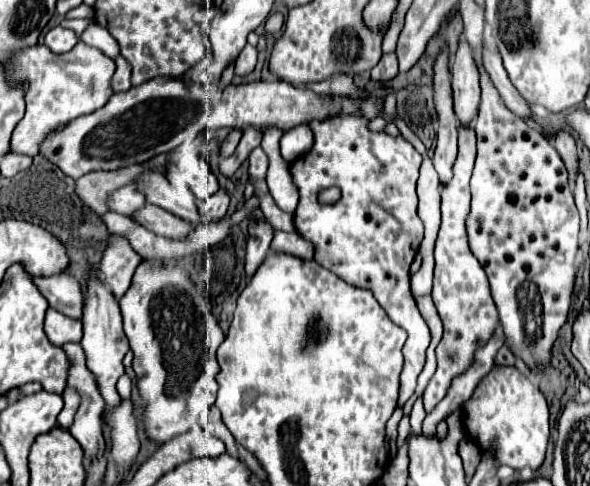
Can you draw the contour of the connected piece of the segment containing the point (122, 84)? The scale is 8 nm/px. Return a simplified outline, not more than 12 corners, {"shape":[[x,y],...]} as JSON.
{"shape":[[121,55],[115,59],[113,91],[131,89],[131,65]]}

